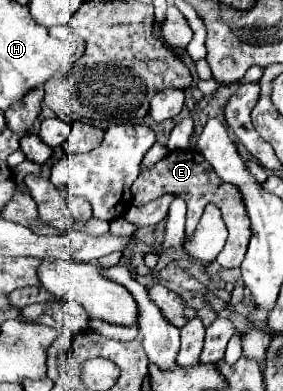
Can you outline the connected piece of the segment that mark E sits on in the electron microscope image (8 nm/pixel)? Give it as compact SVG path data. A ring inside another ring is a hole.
M191 149L189 151L169 151L151 169L141 169L141 175L135 179L135 183L131 187L131 193L133 193L135 205L145 205L145 203L149 203L149 201L153 201L165 193L181 195L187 203L187 229L185 229L187 237L191 237L195 233L195 225L197 225L205 205L217 203L217 207L223 211L223 219L225 219L225 225L229 229L227 243L225 243L223 251L217 255L217 263L225 269L241 265L241 261L245 257L245 249L247 249L249 239L251 239L249 217L247 217L247 207L243 203L243 193L239 191L237 185L221 181L221 177L215 173L215 169L211 169L211 165L207 165L207 161L203 159L201 153L191 151Z

